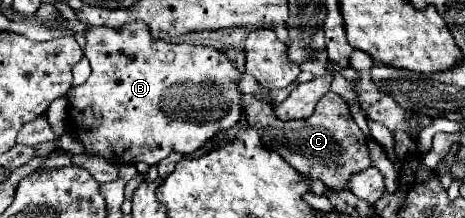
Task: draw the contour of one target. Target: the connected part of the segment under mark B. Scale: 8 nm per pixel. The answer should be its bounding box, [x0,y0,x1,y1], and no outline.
[67,21,243,165]

